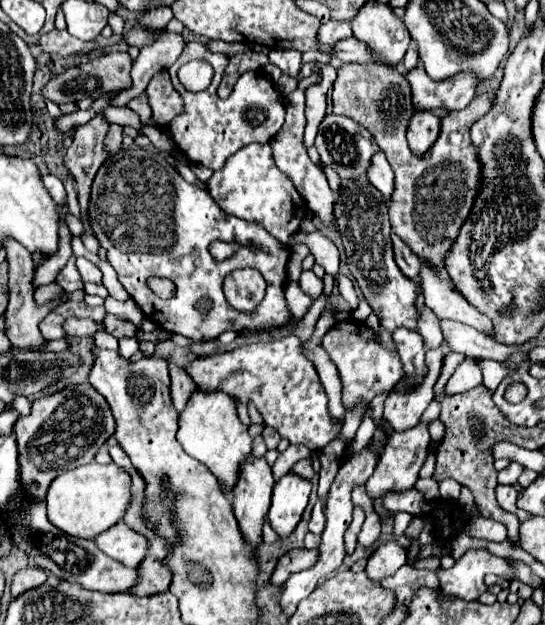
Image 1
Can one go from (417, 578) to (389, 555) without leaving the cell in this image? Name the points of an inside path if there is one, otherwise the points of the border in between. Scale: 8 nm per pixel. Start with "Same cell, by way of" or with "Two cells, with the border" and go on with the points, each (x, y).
Two cells, with the border (381, 582), (386, 577), (394, 575), (407, 562)

